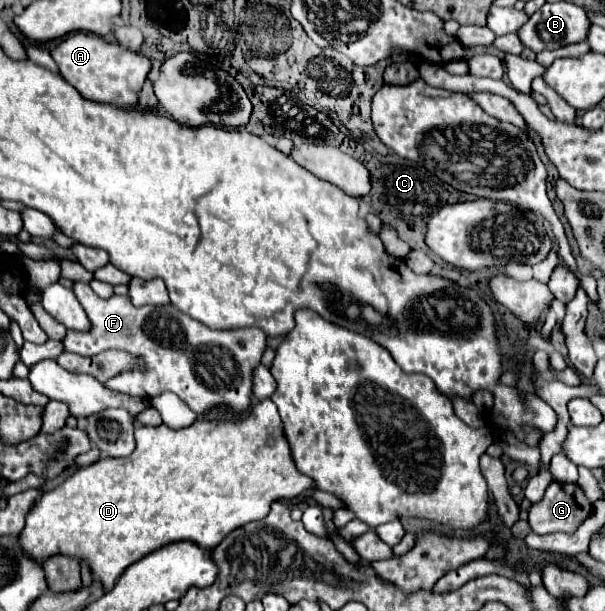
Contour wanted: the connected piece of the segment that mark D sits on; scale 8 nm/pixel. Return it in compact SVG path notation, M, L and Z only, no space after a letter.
M271 399L257 401L253 413L237 421L199 417L185 429L171 429L165 423L159 427L137 423L135 443L137 447L129 457L101 457L89 467L79 467L55 489L41 493L27 513L25 527L19 533L19 547L29 559L43 563L53 555L67 555L79 563L85 561L107 593L123 571L145 555L177 541L191 541L203 549L213 549L225 535L229 535L229 531L249 521L263 519L273 501L297 497L313 485L291 461L289 443Z

